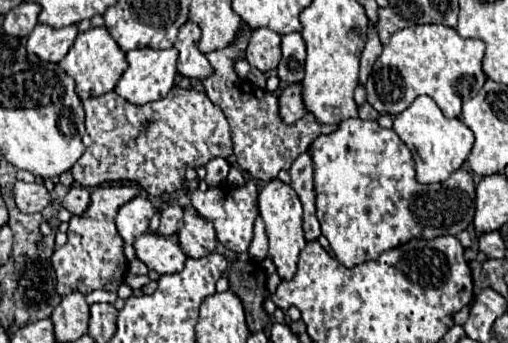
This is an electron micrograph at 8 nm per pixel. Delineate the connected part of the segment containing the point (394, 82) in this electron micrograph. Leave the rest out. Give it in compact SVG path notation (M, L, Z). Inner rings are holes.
M444 24L410 26L394 32L376 60L368 82L368 102L380 112L396 116L406 110L416 96L430 96L440 106L446 118L456 118L462 112L464 100L472 98L474 84L486 82L482 72L484 42L462 38L454 28Z

